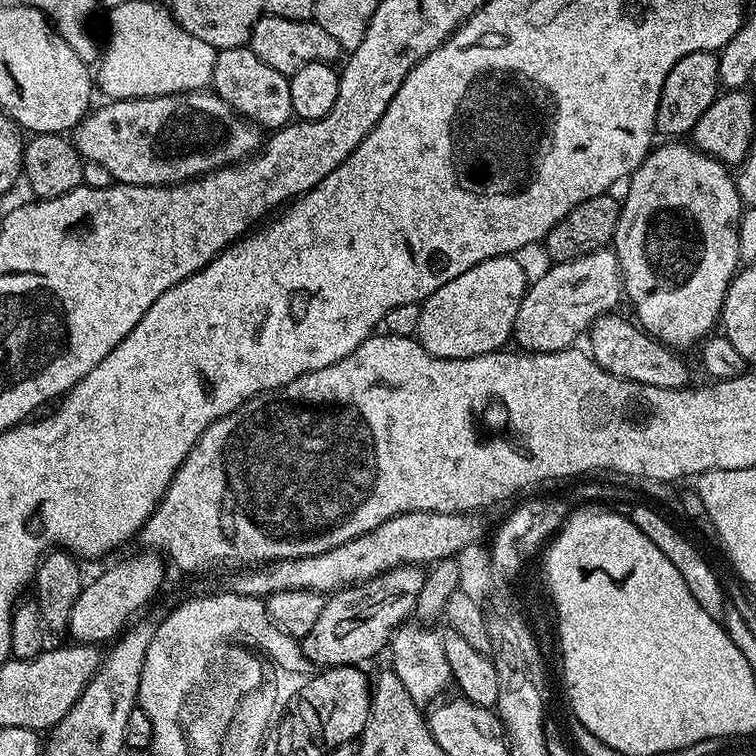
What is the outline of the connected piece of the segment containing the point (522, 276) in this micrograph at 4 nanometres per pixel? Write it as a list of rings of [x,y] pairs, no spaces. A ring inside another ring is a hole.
[[[515,255],[495,256],[489,260],[478,262],[478,266],[470,266],[466,274],[458,274],[458,278],[450,278],[446,286],[438,286],[434,294],[420,304],[418,330],[414,339],[432,356],[443,360],[465,360],[475,356],[484,356],[487,352],[498,352],[505,347],[504,343],[512,340],[512,326],[518,316],[518,306],[524,293],[528,290],[530,276],[524,273]]]

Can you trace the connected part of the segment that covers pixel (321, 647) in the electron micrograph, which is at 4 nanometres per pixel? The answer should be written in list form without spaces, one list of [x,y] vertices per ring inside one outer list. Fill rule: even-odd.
[[[420,566],[392,568],[388,572],[382,573],[381,576],[362,580],[359,584],[353,584],[351,588],[341,588],[339,591],[331,593],[325,599],[322,612],[318,614],[318,622],[314,622],[310,634],[306,634],[299,641],[306,659],[313,666],[319,666],[321,669],[341,668],[347,664],[363,665],[365,663],[363,660],[378,655],[383,648],[385,651],[389,647],[396,629],[415,613],[418,590],[422,590],[425,575],[425,569]]]

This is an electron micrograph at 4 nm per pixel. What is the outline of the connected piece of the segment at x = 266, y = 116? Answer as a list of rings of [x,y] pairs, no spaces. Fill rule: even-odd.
[[[250,47],[221,48],[217,51],[210,88],[238,115],[245,116],[261,129],[282,128],[293,119],[289,77],[274,70],[274,66],[266,66],[266,62],[262,62],[262,58],[258,58]]]

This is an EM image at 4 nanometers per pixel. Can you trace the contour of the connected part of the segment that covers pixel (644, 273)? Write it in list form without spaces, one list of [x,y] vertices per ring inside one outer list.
[[[664,142],[661,148],[660,145],[653,147],[627,184],[628,193],[622,196],[614,241],[614,251],[620,260],[623,295],[632,303],[635,319],[648,335],[655,336],[673,350],[695,349],[715,329],[712,328],[715,324],[717,327],[728,285],[742,260],[739,226],[746,205],[736,189],[733,173],[691,143]]]

